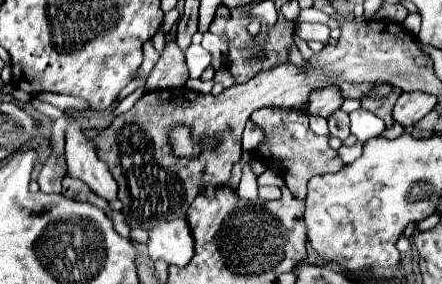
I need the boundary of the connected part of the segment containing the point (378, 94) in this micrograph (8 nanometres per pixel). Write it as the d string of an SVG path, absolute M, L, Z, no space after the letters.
M376 85L376 89L372 89L372 93L362 99L362 107L376 113L384 121L386 129L390 129L396 123L392 117L392 107L400 95L402 91L392 85Z

